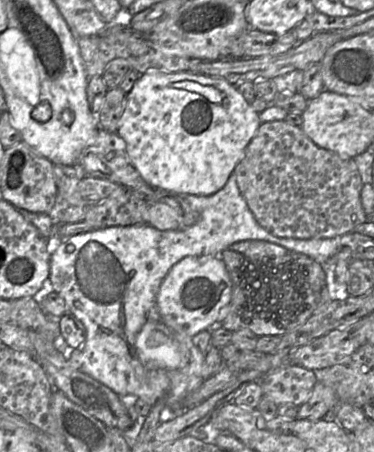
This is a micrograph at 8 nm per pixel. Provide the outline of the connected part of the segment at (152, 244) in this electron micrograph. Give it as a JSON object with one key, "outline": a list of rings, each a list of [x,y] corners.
{"outline":[[[233,172],[225,186],[213,195],[203,196],[203,195],[183,195],[189,205],[199,213],[198,221],[189,227],[181,228],[178,230],[168,230],[161,231],[154,228],[148,224],[137,224],[130,226],[113,226],[103,229],[97,229],[86,233],[77,234],[69,237],[67,240],[63,241],[58,248],[52,252],[50,255],[50,275],[49,282],[51,283],[51,289],[53,292],[57,292],[65,301],[66,309],[68,314],[72,314],[74,317],[79,319],[85,329],[85,341],[81,350],[84,354],[84,362],[80,370],[85,374],[91,376],[97,381],[101,382],[112,391],[114,391],[118,396],[133,395],[143,400],[150,406],[153,406],[159,399],[165,398],[166,407],[173,412],[180,412],[180,407],[183,400],[194,390],[196,390],[206,379],[202,376],[202,366],[204,363],[205,353],[194,346],[192,338],[186,336],[185,334],[177,334],[169,329],[161,320],[159,315],[156,299],[160,285],[171,270],[171,268],[185,257],[220,257],[221,252],[229,247],[231,244],[245,241],[245,240],[264,240],[277,245],[280,245],[288,250],[302,253],[308,257],[314,259],[320,264],[327,263],[329,258],[331,258],[341,247],[340,237],[336,236],[332,238],[319,238],[319,239],[298,239],[298,238],[285,238],[278,237],[267,231],[262,227],[255,219],[252,211],[248,207],[244,197],[242,196],[236,175]]]}

